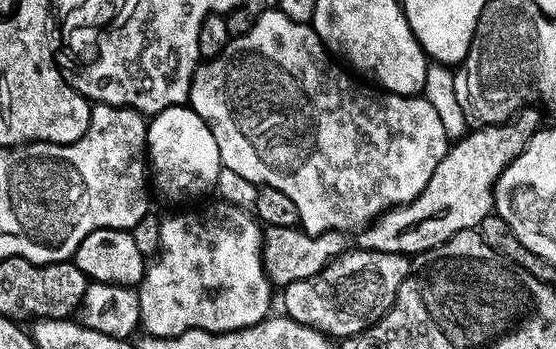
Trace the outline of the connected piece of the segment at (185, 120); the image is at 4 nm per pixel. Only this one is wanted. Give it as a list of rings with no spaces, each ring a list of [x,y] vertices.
[[[189,105],[169,106],[153,115],[146,128],[146,148],[153,189],[164,197],[186,204],[189,198],[198,198],[209,190],[211,193],[217,187],[218,174],[224,167],[216,136],[212,136],[206,121]]]

